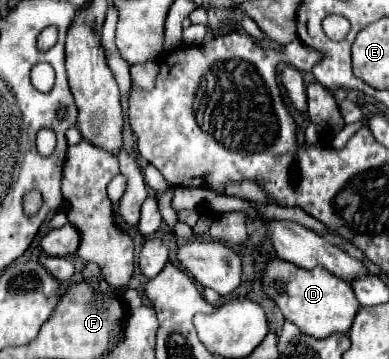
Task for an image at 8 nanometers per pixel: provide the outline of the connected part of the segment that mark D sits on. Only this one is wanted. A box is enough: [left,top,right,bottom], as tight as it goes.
[263,260,359,338]

